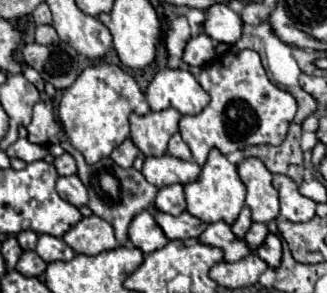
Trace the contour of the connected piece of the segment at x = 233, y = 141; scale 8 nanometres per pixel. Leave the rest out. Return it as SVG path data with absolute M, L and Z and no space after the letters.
M244 49L222 53L214 63L202 69L198 83L210 95L210 105L198 115L184 115L180 119L180 135L200 167L210 149L228 155L252 145L280 145L284 141L296 113L296 101L288 91L276 87L268 79L256 51Z

